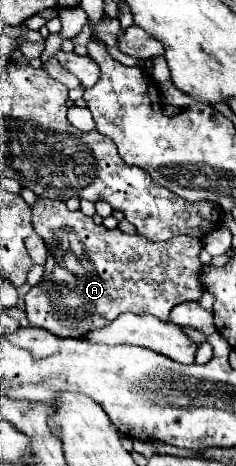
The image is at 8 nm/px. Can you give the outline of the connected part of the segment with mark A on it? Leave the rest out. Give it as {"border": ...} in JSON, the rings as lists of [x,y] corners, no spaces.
{"border":[[[37,199],[31,207],[33,211],[33,227],[35,227],[35,233],[45,241],[47,249],[49,249],[49,259],[45,263],[45,273],[43,273],[43,279],[41,283],[37,283],[35,287],[31,287],[31,291],[25,295],[25,313],[27,313],[27,319],[31,325],[35,327],[41,327],[41,329],[47,329],[49,333],[57,335],[57,337],[69,337],[69,339],[83,339],[83,335],[87,335],[87,331],[93,331],[93,329],[99,329],[99,327],[105,327],[107,323],[111,323],[111,319],[115,319],[117,315],[125,313],[125,311],[131,311],[131,313],[151,313],[163,321],[169,321],[169,311],[171,311],[171,305],[179,305],[183,301],[189,301],[189,297],[201,297],[203,293],[203,287],[197,279],[193,279],[191,273],[195,273],[195,277],[199,277],[199,267],[201,267],[201,261],[199,261],[199,253],[201,253],[201,241],[195,239],[195,237],[189,237],[189,235],[179,235],[175,239],[169,239],[167,243],[151,243],[147,241],[145,237],[141,235],[127,235],[127,233],[121,233],[119,229],[105,229],[103,225],[95,225],[91,217],[83,215],[81,211],[69,211],[67,205],[59,199]]]}

